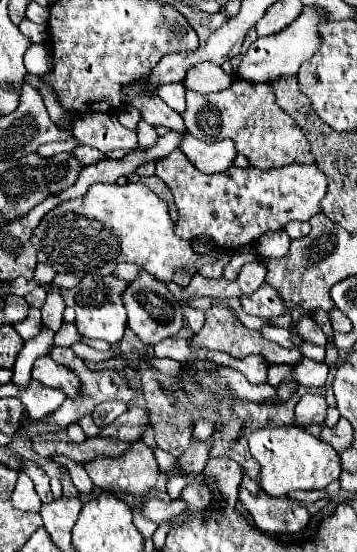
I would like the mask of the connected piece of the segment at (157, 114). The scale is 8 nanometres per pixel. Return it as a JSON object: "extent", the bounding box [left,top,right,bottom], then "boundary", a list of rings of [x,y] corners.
{"extent":[131,95,185,133],"boundary":[[[137,95],[137,97],[133,97],[131,105],[135,105],[141,111],[141,117],[153,127],[167,127],[177,133],[185,131],[181,115],[175,113],[171,107],[167,107],[163,103],[163,99],[159,99],[157,95],[153,95],[153,97],[151,95]]]}

